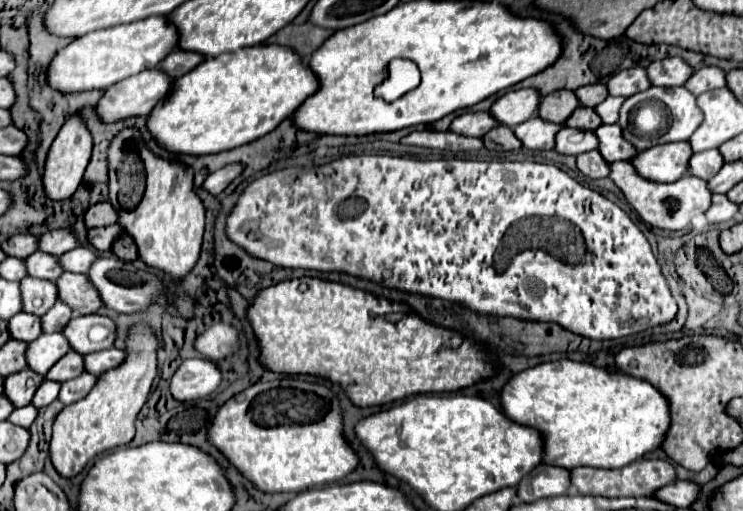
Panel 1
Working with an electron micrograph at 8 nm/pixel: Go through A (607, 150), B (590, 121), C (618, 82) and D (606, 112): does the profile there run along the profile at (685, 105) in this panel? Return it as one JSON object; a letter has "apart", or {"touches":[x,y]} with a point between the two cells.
{"A":{"touches":[627,138]},"B":"apart","C":{"touches":[638,92]},"D":{"touches":[620,110]}}

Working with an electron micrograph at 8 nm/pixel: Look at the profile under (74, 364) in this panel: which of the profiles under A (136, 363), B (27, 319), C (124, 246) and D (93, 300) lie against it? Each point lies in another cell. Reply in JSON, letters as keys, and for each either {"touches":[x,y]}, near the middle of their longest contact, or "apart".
{"A":"apart","B":"apart","C":"apart","D":"apart"}

